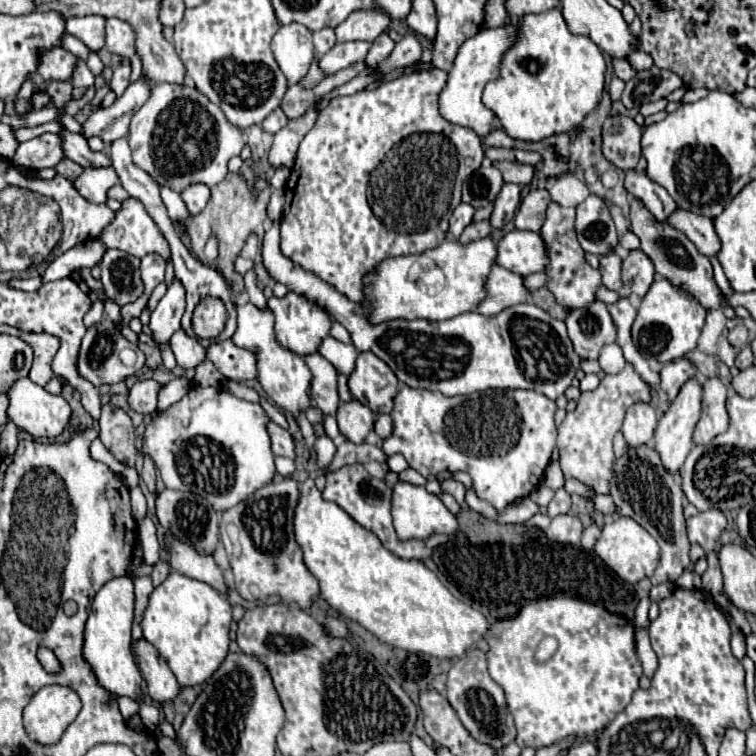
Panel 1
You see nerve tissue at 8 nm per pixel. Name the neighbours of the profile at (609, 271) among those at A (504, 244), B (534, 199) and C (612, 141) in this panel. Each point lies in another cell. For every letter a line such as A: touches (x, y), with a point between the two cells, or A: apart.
A: apart
B: apart
C: apart

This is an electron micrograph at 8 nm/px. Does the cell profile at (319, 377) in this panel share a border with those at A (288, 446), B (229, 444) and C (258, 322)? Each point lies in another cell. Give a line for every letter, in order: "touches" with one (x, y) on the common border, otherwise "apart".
A: apart
B: apart
C: touches (311, 379)

